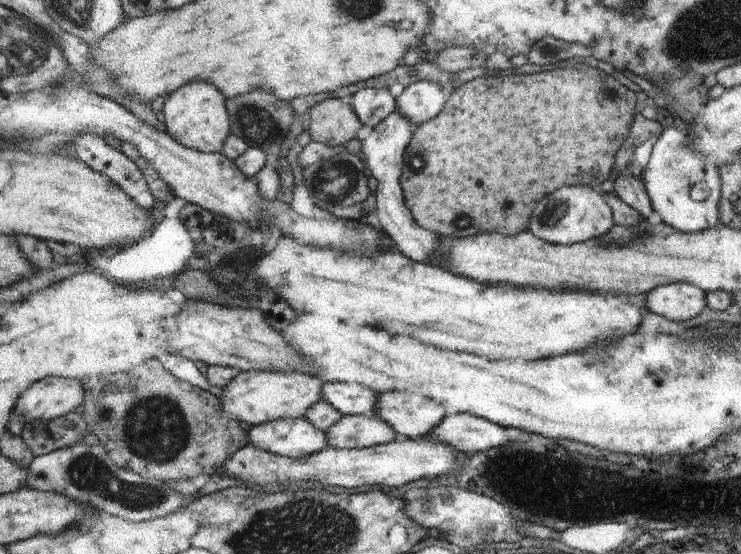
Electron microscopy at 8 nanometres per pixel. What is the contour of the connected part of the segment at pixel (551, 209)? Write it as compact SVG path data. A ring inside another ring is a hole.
M568 186L560 192L552 192L536 204L529 231L552 244L571 245L588 239L604 237L614 224L614 212L607 202L593 188Z

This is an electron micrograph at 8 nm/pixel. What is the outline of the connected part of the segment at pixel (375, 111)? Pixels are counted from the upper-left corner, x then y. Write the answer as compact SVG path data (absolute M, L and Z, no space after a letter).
M361 89L350 97L350 102L360 120L372 128L397 110L395 98L388 89Z

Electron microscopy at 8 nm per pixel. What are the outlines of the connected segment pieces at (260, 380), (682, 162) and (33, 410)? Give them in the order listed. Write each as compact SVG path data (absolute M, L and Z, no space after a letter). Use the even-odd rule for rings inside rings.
M269 370L239 371L239 374L222 389L220 400L227 417L255 427L278 419L302 418L321 399L324 382L318 376L305 375L296 371L280 372Z
M674 127L665 128L654 143L642 180L645 184L652 208L662 221L672 228L688 234L706 231L722 222L718 200L722 200L722 177L717 166L712 166L705 157L698 155L688 135ZM706 182L710 194L702 201L694 201L690 190L694 184Z
M50 377L39 381L22 395L14 412L28 421L59 419L86 404L87 396L82 379Z

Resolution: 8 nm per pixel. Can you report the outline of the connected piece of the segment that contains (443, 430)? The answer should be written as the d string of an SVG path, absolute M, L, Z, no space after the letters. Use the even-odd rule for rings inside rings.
M468 413L447 415L428 436L457 449L462 456L508 442L500 425Z

